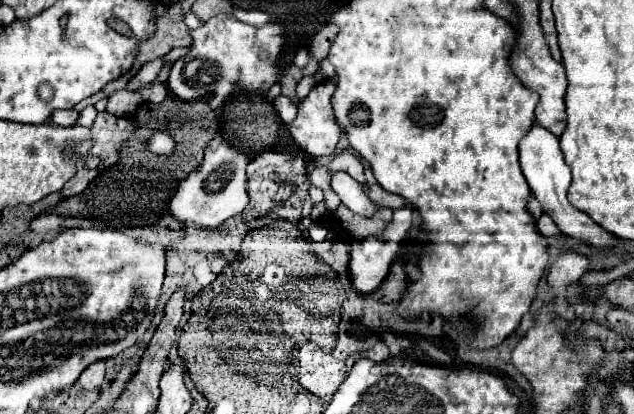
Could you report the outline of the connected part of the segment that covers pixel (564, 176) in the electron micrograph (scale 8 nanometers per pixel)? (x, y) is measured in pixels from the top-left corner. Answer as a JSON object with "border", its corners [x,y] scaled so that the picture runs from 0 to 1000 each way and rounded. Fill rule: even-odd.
{"border":[[[841,302],[841,312],[822,336],[819,345],[819,394],[825,408],[825,423],[838,452],[838,466],[850,481],[856,510],[879,539],[879,548],[888,563],[897,563],[904,572],[913,572],[916,582],[938,592],[938,597],[964,597],[970,592],[970,572],[951,558],[942,539],[935,539],[923,514],[907,505],[894,481],[894,452],[901,442],[901,413],[888,389],[888,370],[882,360],[882,336],[863,316],[853,302]]]}

